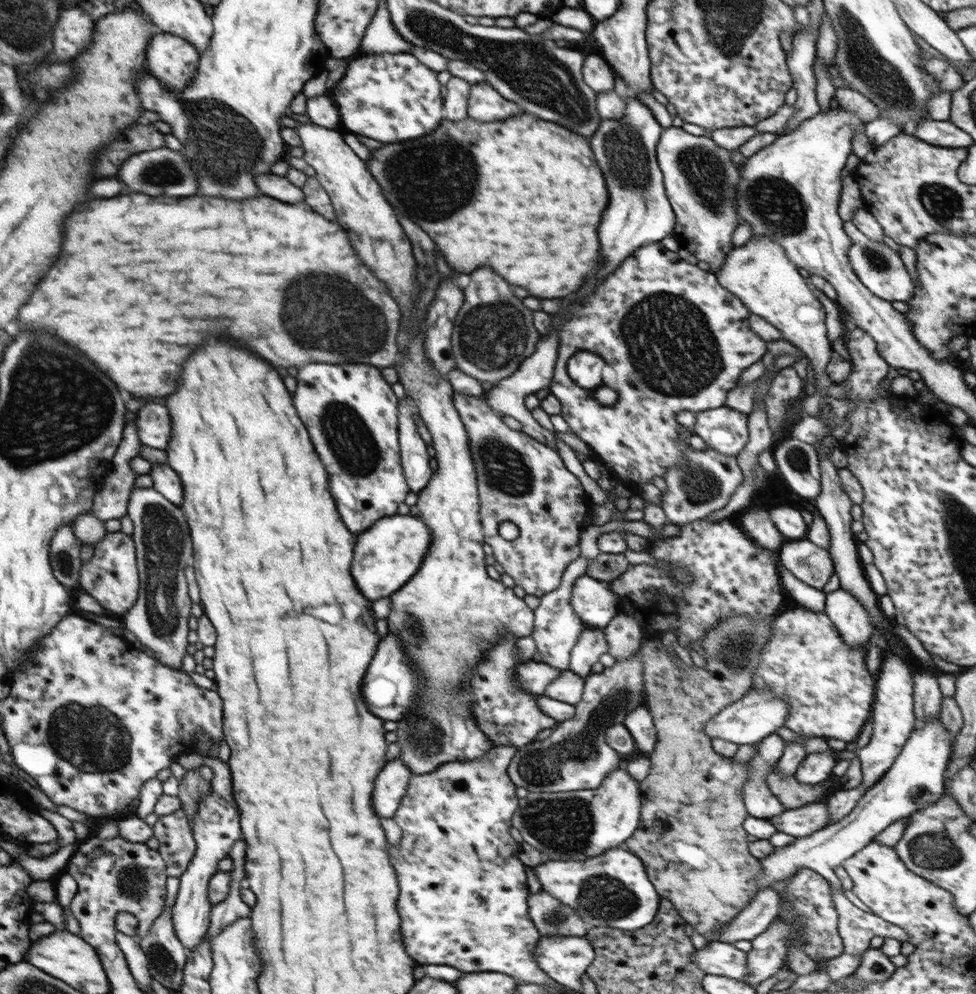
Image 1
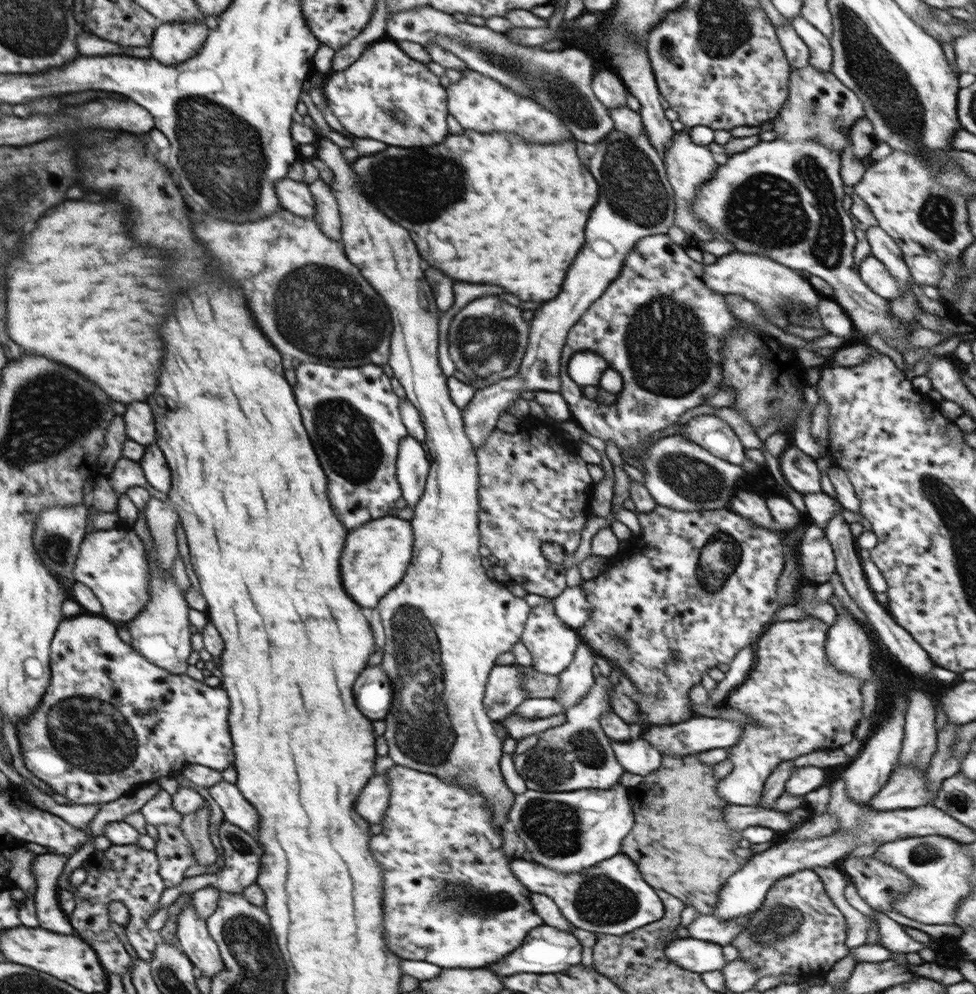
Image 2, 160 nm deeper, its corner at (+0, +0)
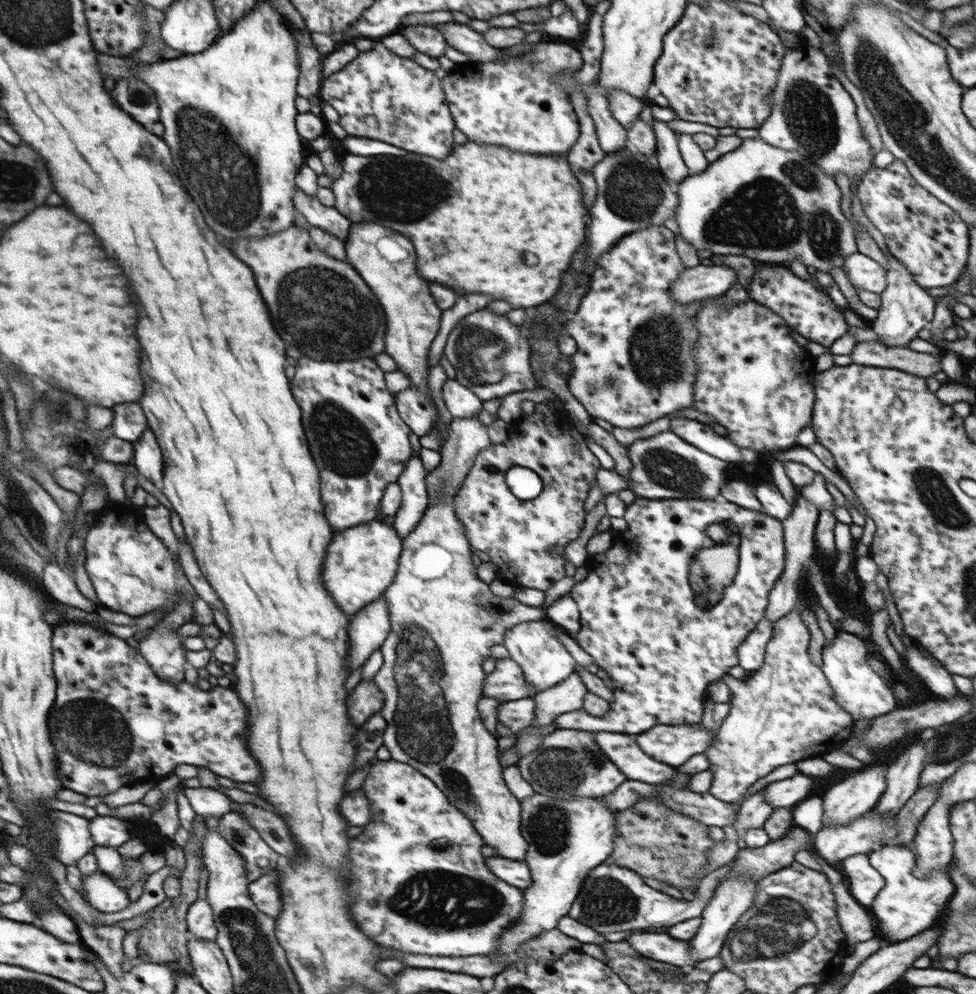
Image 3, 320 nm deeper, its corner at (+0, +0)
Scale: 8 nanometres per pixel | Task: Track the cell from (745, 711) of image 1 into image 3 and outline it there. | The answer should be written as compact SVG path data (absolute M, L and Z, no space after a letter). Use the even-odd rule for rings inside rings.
M702 722L682 725L658 724L647 732L636 735L636 742L646 755L678 768L692 756L706 753L716 739L717 730L708 731Z

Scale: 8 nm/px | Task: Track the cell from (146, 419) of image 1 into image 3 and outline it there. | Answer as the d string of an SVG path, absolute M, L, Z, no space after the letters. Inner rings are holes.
M138 402L115 405L111 422L112 432L116 438L134 442L149 426L147 418Z

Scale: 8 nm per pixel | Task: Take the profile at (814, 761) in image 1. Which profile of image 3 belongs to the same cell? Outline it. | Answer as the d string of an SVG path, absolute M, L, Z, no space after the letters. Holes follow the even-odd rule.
M797 773L790 778L769 783L762 791L765 801L772 808L793 808L808 797L813 787L814 777Z

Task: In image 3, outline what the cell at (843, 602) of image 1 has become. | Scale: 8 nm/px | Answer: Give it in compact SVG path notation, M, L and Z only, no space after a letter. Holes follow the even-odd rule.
M837 631L836 637L830 645L824 645L823 664L821 669L828 683L834 690L834 701L852 716L854 721L874 719L886 715L898 707L894 690L884 682L870 667L866 657L870 656L866 648L865 639L855 634Z

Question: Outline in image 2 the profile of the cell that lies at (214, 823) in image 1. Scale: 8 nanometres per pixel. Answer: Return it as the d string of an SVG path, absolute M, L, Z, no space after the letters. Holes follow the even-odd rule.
M189 900L177 920L177 939L181 951L191 960L195 971L212 976L222 971L222 957L216 941L210 936L207 922L196 914Z

